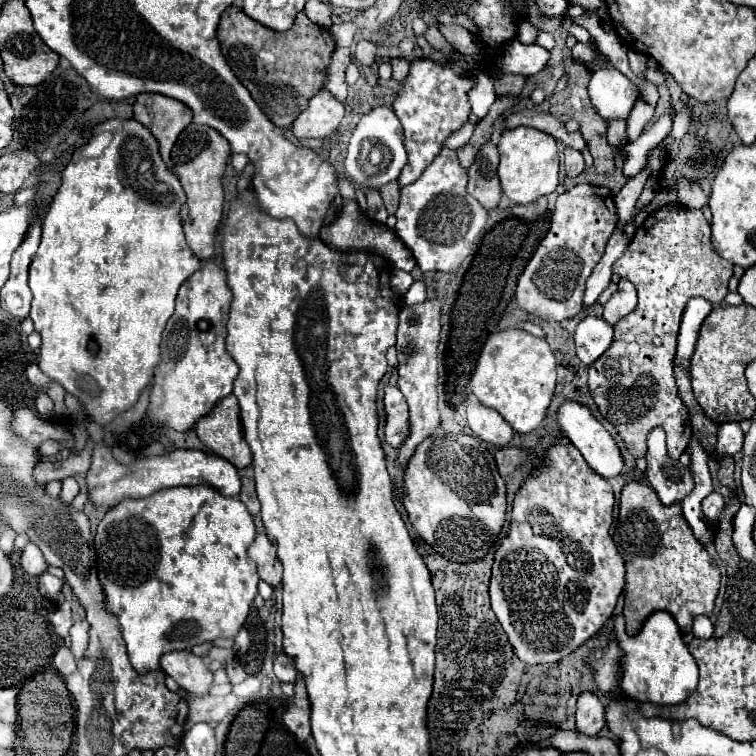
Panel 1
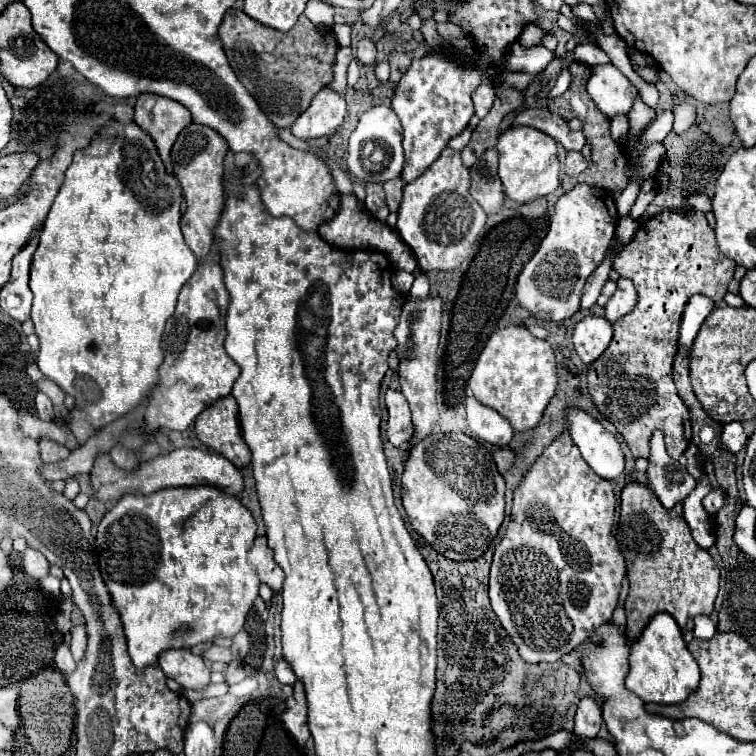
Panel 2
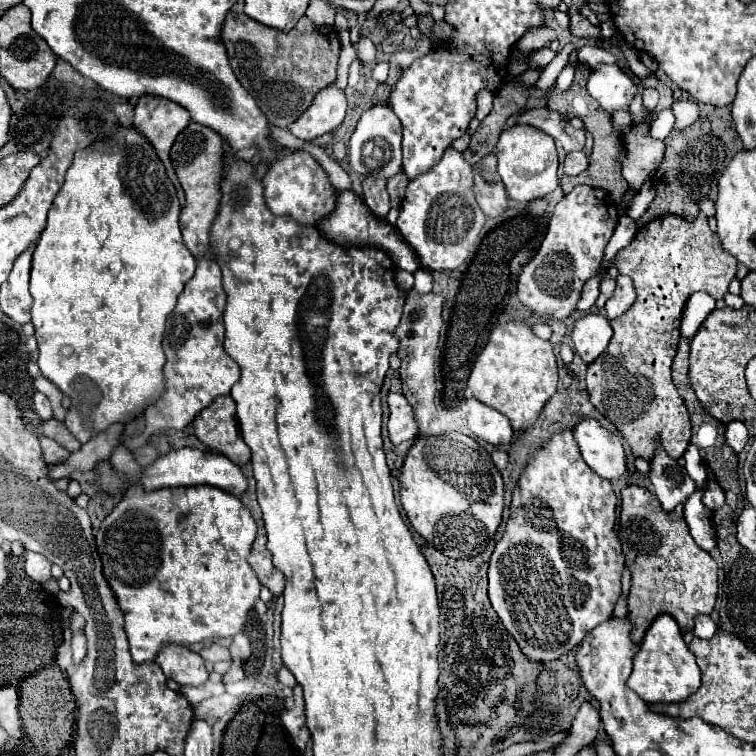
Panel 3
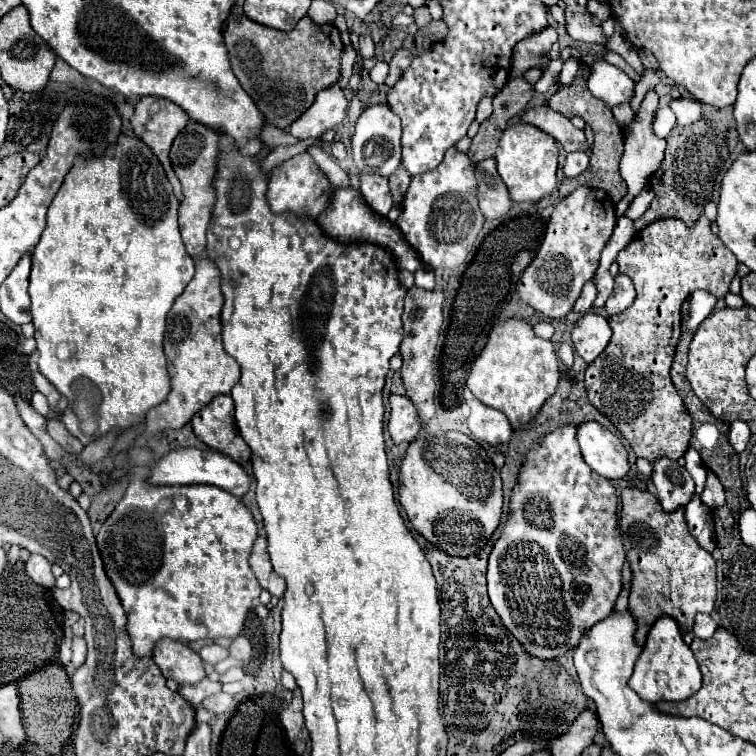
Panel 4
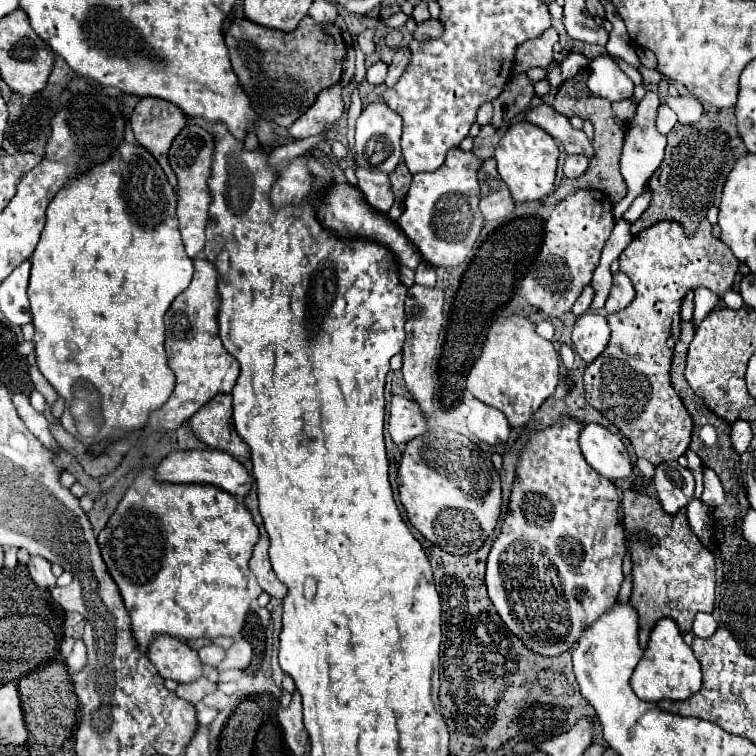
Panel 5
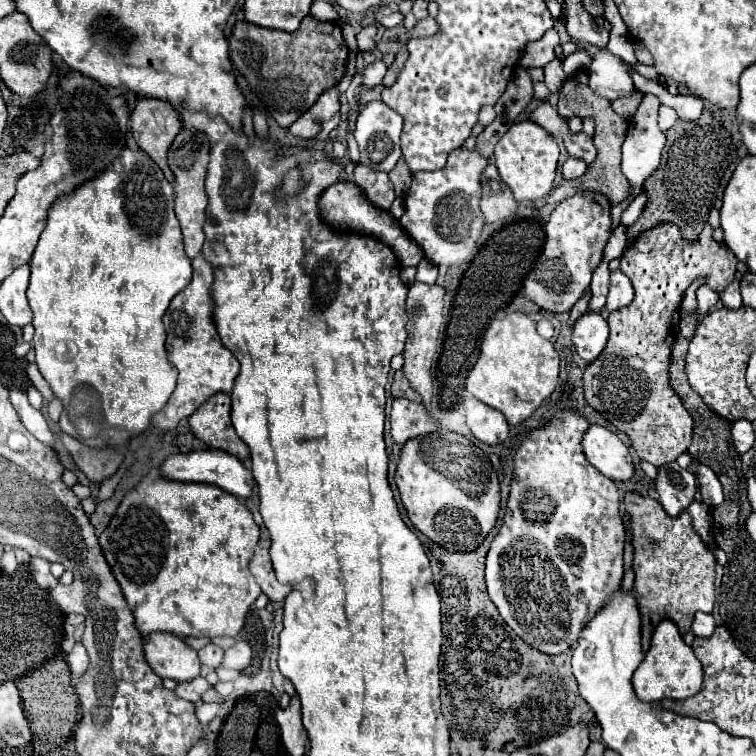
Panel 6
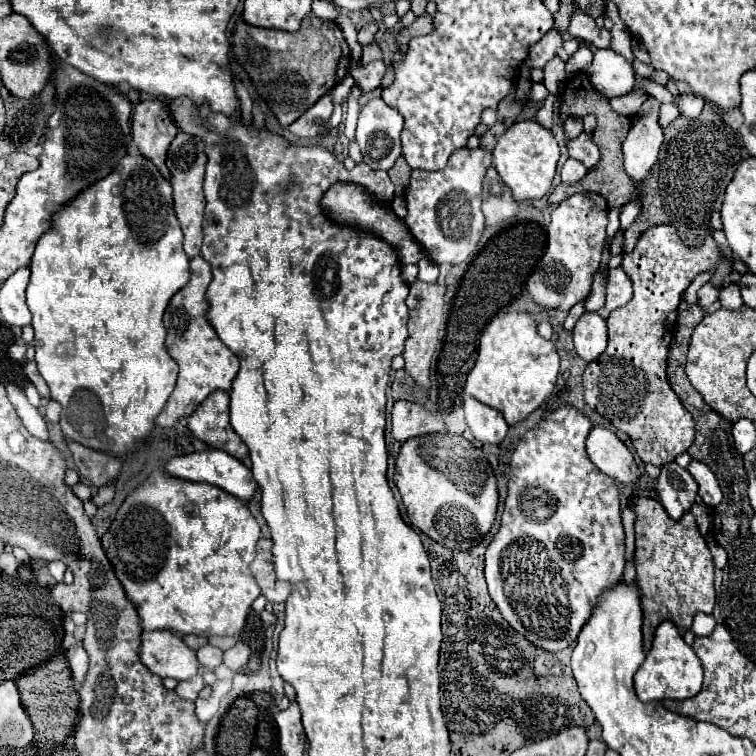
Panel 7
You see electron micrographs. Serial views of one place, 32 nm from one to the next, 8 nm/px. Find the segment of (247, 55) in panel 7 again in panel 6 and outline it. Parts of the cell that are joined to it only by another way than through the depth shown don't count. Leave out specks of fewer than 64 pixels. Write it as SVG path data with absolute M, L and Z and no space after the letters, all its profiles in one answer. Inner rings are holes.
M306 16L292 34L236 20L228 36L228 46L230 60L244 76L248 90L284 128L298 120L324 90L336 86L346 72L348 46L342 38L342 28L332 22L318 22L312 16Z

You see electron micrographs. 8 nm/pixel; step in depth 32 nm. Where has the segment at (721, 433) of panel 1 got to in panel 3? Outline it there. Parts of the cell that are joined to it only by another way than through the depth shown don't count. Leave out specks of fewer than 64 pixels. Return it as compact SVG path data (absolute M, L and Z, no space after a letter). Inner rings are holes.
M730 422L730 424L726 424L724 438L726 438L726 444L734 452L740 452L746 446L746 442L748 442L748 430L746 430L744 422Z

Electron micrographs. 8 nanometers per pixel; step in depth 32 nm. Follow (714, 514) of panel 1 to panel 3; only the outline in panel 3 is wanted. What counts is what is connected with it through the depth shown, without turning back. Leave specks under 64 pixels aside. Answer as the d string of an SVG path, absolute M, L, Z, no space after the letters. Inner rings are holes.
M708 482L708 488L706 488L706 494L704 494L704 498L702 498L702 502L704 502L704 506L708 508L708 510L718 510L722 504L724 504L724 490L716 484L716 482Z

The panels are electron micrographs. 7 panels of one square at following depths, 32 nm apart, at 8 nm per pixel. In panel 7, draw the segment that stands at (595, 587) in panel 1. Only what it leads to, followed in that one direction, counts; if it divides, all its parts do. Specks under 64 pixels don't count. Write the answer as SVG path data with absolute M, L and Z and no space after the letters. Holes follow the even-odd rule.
M558 406L556 410L548 412L536 428L528 430L524 434L524 438L518 442L514 454L512 454L512 462L510 462L510 482L508 482L508 498L504 504L504 512L502 512L502 520L500 520L500 530L498 534L492 538L488 550L486 550L486 582L488 582L488 592L494 600L494 604L498 606L500 614L504 616L504 620L516 630L520 632L530 644L536 644L538 648L544 648L546 652L560 652L568 646L572 646L580 634L580 628L588 622L588 616L594 612L600 596L616 586L622 580L622 572L624 572L624 528L622 528L622 520L620 520L620 492L618 486L612 478L608 478L604 472L600 472L588 458L586 448L584 448L584 440L590 432L592 424L590 420L576 410L574 406Z

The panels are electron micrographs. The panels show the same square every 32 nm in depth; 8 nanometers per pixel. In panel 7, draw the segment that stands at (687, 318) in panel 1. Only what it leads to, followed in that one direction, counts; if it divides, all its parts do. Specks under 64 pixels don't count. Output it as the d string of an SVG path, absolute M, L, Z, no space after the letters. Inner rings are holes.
M708 282L698 290L698 304L702 310L706 310L710 304L714 304L718 300L718 290Z

